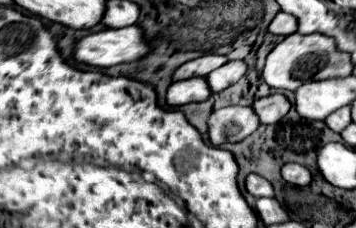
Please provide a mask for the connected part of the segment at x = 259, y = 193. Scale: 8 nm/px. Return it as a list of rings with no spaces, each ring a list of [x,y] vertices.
[[[256,173],[246,177],[246,191],[254,197],[274,197],[272,185],[268,185],[268,181]]]

